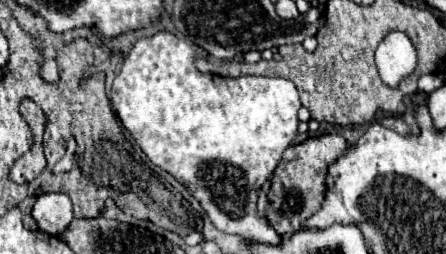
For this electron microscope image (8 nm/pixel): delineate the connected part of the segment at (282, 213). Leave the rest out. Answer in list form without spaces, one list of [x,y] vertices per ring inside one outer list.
[[[328,134],[320,138],[310,138],[298,146],[290,146],[280,164],[278,164],[278,174],[274,170],[272,174],[272,186],[268,192],[268,206],[266,206],[266,218],[280,232],[280,236],[292,234],[302,228],[304,220],[320,212],[324,204],[324,196],[328,192],[324,176],[328,176],[328,164],[332,160],[338,160],[344,152],[348,150],[348,142],[344,136],[338,134]]]

